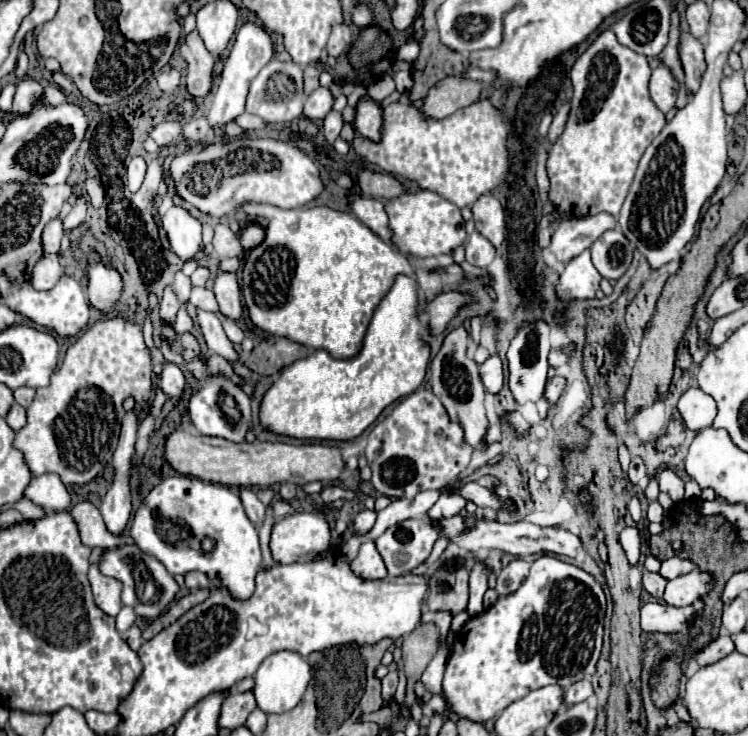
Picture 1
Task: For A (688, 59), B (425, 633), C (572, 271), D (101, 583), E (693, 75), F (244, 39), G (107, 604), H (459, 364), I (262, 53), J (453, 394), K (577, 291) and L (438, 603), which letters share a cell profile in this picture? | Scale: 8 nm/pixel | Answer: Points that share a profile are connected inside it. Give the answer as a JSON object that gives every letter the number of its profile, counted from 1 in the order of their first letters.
{"A":1,"B":2,"C":3,"D":4,"E":1,"F":5,"G":4,"H":6,"I":5,"J":6,"K":3,"L":7}

